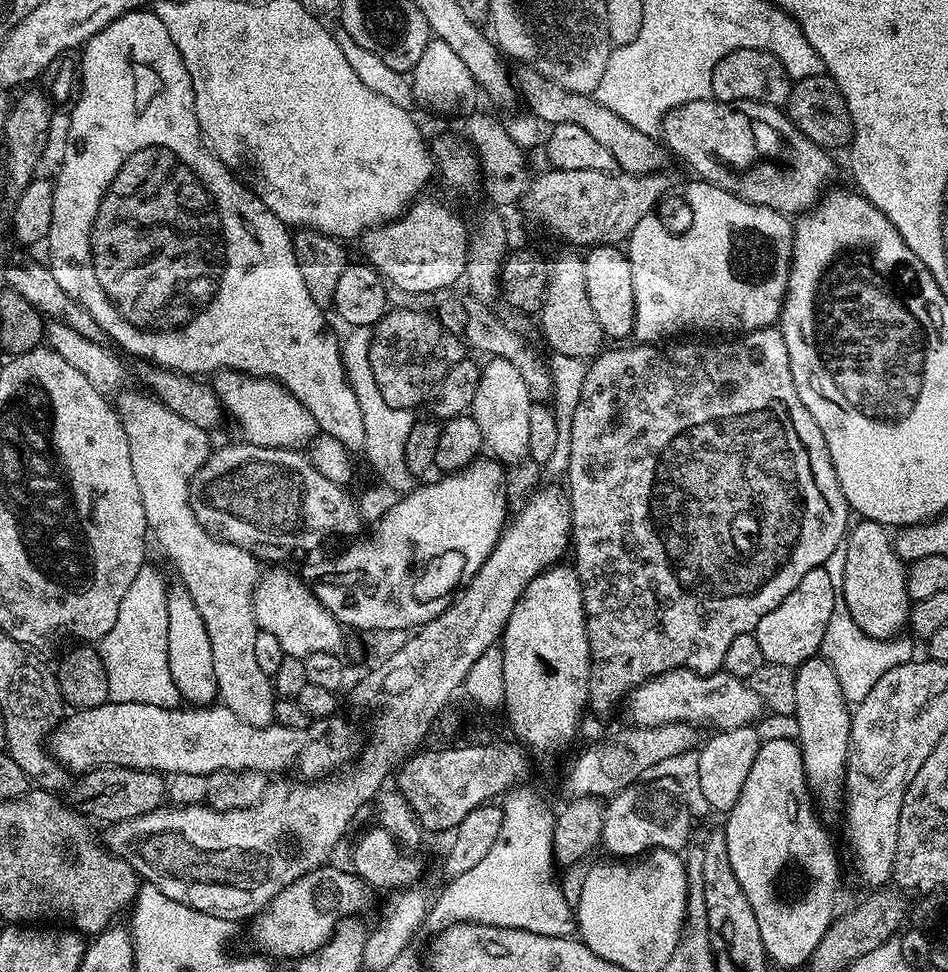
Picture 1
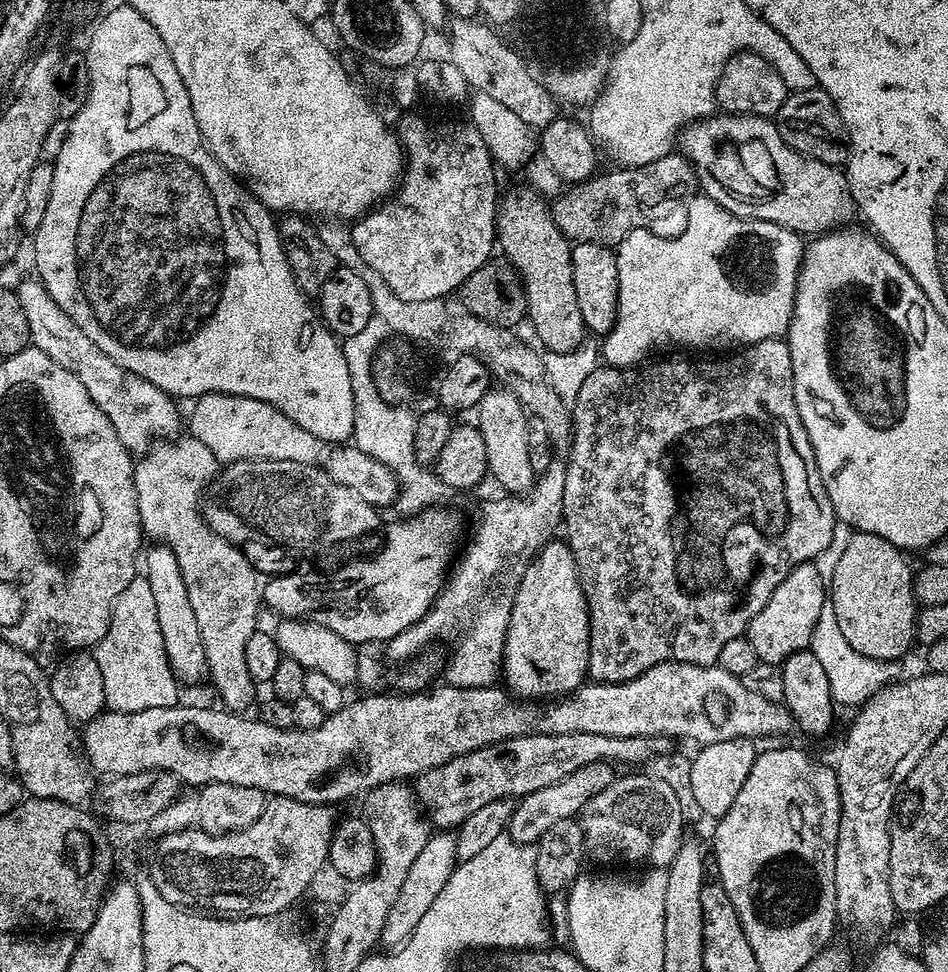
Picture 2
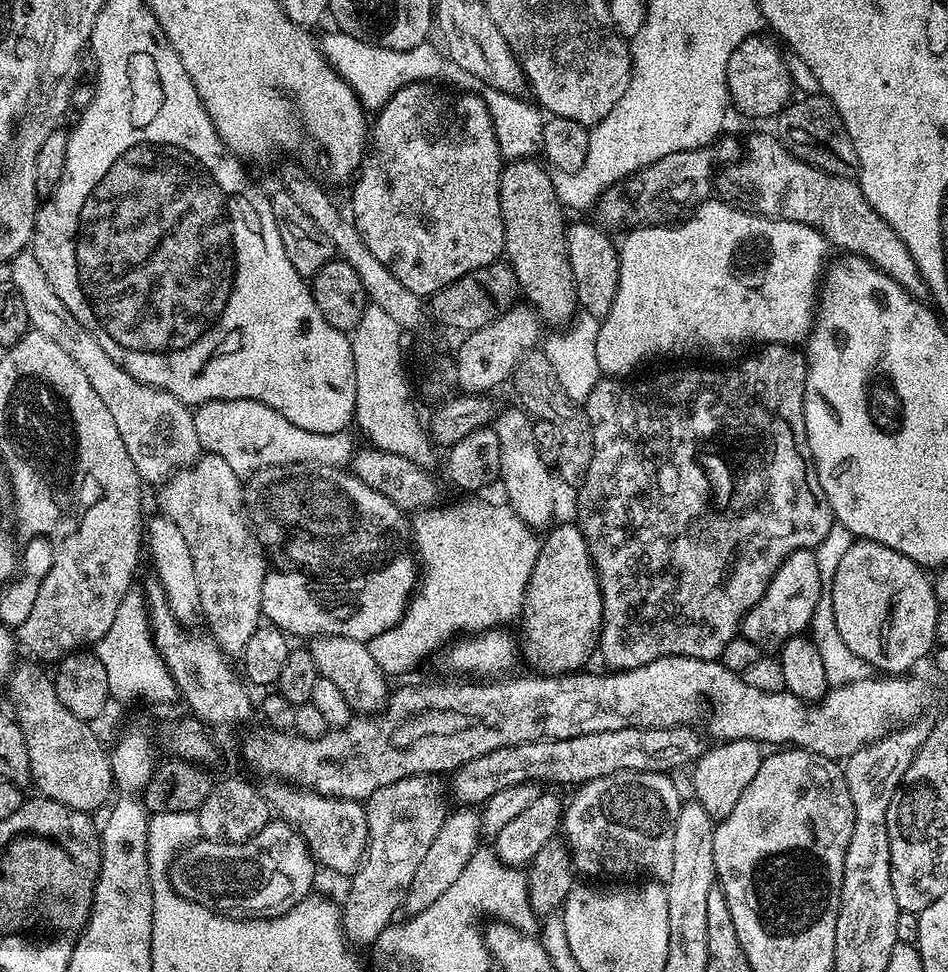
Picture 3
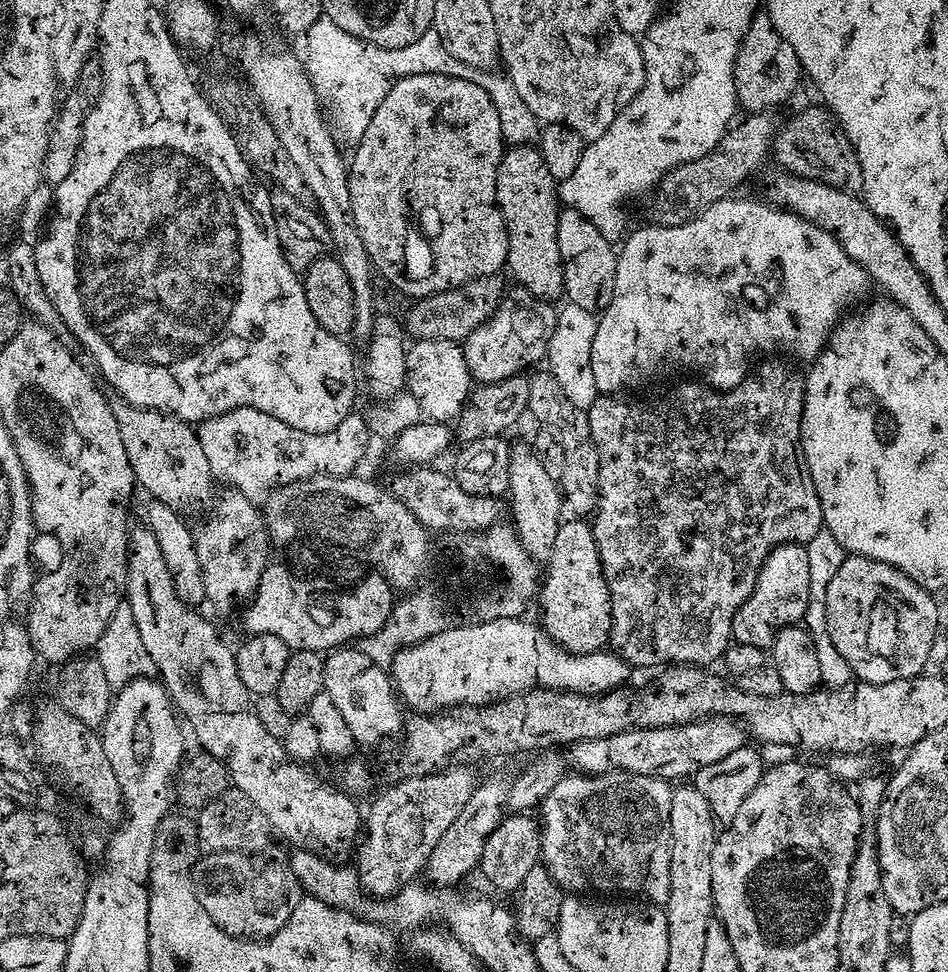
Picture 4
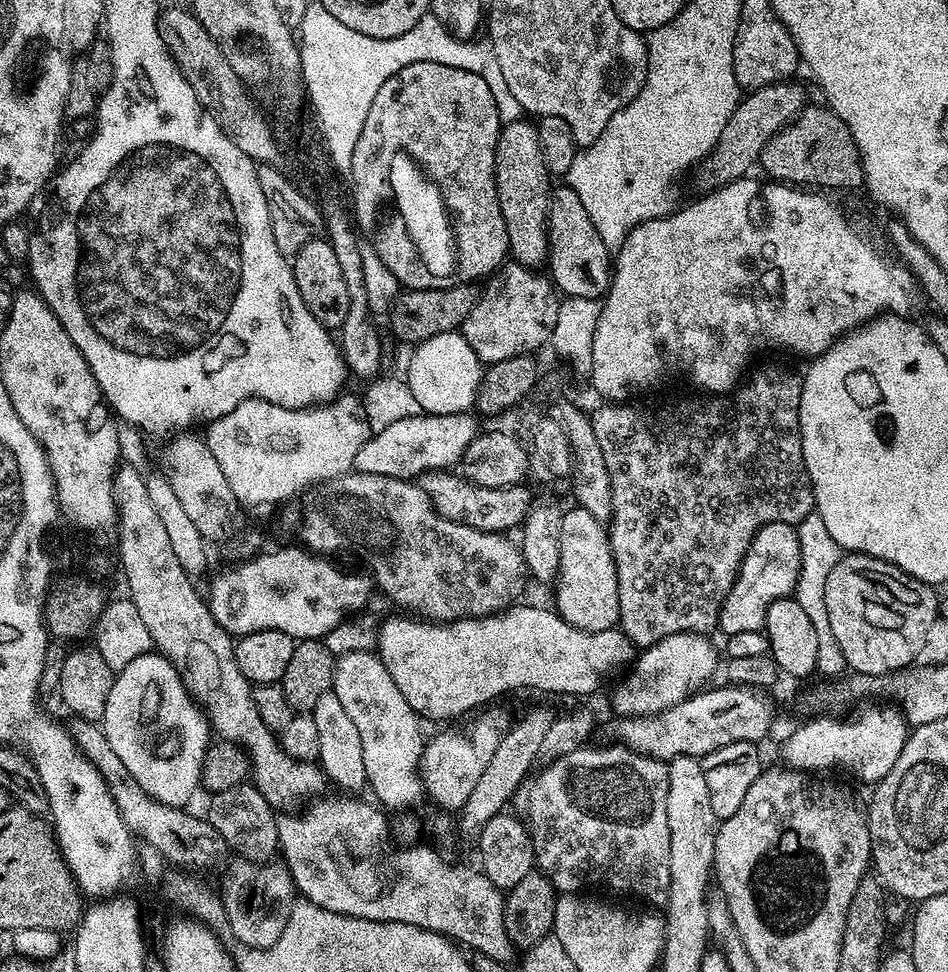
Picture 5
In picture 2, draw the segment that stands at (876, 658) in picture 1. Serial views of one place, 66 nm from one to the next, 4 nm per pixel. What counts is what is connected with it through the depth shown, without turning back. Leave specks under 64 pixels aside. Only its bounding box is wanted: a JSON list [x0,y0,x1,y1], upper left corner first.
[810,606,901,706]

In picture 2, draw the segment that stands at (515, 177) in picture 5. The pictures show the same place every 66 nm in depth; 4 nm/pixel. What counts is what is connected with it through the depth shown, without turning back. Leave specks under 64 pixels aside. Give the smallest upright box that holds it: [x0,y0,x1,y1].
[496,184,586,352]

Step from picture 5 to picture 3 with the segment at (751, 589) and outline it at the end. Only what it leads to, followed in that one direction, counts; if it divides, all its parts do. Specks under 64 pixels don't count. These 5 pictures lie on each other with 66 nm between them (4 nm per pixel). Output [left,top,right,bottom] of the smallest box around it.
[739,548,823,650]

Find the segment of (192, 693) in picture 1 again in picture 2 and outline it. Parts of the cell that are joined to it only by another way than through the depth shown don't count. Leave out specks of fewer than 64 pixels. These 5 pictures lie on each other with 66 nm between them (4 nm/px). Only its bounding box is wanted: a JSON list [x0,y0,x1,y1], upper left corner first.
[142,542,208,685]

